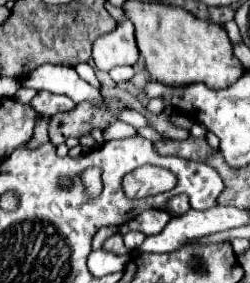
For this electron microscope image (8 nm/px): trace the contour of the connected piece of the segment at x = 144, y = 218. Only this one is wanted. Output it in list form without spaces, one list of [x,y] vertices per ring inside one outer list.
[[[153,209],[153,211],[145,211],[143,215],[135,217],[131,223],[121,225],[119,229],[121,229],[121,233],[127,233],[127,231],[135,229],[135,231],[143,231],[145,235],[157,235],[169,223],[169,219],[171,217],[165,215],[165,211]]]

